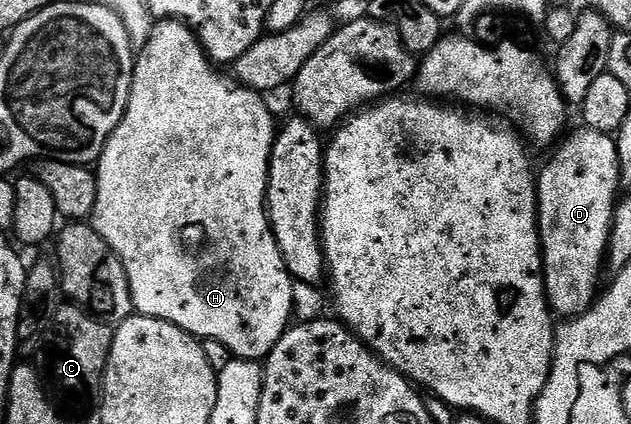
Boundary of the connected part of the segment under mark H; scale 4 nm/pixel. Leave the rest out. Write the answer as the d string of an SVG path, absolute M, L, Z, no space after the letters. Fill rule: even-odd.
M160 19L151 26L148 41L139 50L132 66L132 86L122 123L104 144L100 160L95 162L96 202L90 218L92 229L116 253L126 271L130 283L133 310L141 317L153 317L174 323L182 331L191 333L197 339L217 341L226 347L233 358L241 361L263 362L278 339L289 328L293 320L291 291L294 282L288 273L286 263L275 243L275 237L265 212L267 203L268 164L271 149L275 143L278 125L272 122L272 113L263 96L245 85L237 83L231 76L223 77L214 68L197 41L195 34L183 22L174 19Z

